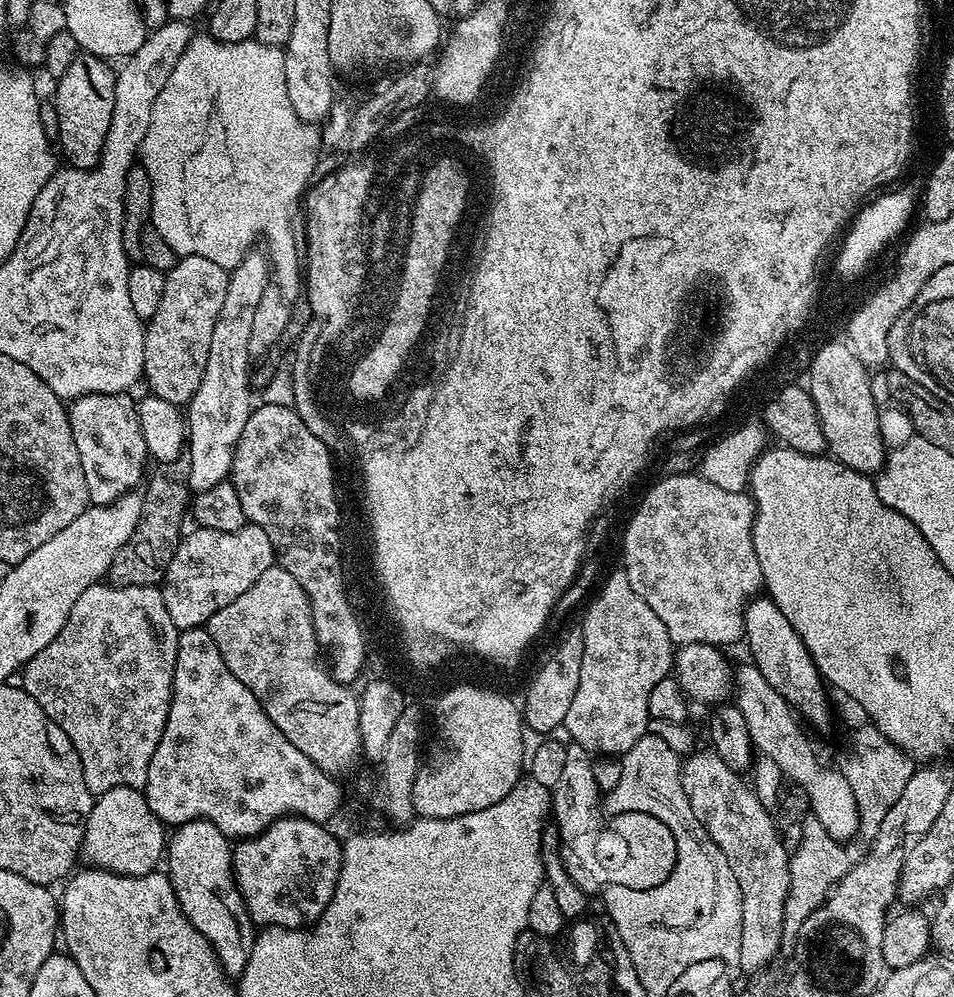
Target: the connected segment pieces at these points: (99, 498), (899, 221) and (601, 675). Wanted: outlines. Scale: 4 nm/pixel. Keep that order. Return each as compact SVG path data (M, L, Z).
M115 392L114 394L90 394L79 396L71 401L68 408L66 423L72 431L72 444L78 450L80 459L79 475L84 476L84 484L88 487L88 496L93 505L113 504L119 496L135 489L136 483L143 481L146 476L144 463L149 463L150 457L146 450L146 442L140 426L140 409L135 399L131 400L128 392Z
M910 182L892 192L885 191L867 201L853 217L847 236L836 260L836 272L844 280L860 277L872 260L907 226L922 190L917 182Z
M611 576L611 583L607 583L598 588L597 596L593 598L592 605L588 608L588 613L584 616L584 624L580 628L582 634L582 674L578 674L578 694L574 694L574 698L578 698L584 692L598 692L598 708L614 708L614 758L623 757L626 749L634 742L641 740L648 731L648 706L650 704L650 690L654 690L654 686L658 682L662 682L662 678L666 678L674 668L674 645L670 634L666 630L666 626L662 626L662 618L658 618L658 614L654 614L654 610L650 610L650 606L646 606L646 602L642 598L638 598L638 594L634 594L634 590L629 583L625 583L624 576Z

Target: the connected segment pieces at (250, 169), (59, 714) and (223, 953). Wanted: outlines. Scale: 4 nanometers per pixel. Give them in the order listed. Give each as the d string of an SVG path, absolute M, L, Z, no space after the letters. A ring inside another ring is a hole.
M209 34L193 35L192 40L186 46L186 50L182 54L182 58L178 58L178 66L174 66L174 70L170 74L170 78L166 78L166 86L162 86L162 94L158 94L158 98L154 102L154 110L150 114L150 126L146 130L146 138L140 144L139 163L146 170L146 174L150 174L150 182L152 183L152 218L151 227L158 230L158 234L162 234L162 238L166 238L166 242L170 242L170 246L176 251L177 257L181 256L201 256L202 258L210 258L210 262L216 263L226 269L234 269L238 266L238 262L242 262L242 258L253 247L252 243L257 243L261 239L257 234L258 230L258 200L278 200L278 192L280 192L280 182L278 182L278 168L290 168L290 158L294 158L296 152L296 136L298 136L298 125L300 119L294 114L294 110L290 106L290 98L286 94L286 66L284 65L284 54L279 47L263 48L256 38L246 41L234 42L227 44L226 42L215 40Z
M101 582L90 586L90 590L74 602L66 626L62 626L54 642L24 665L22 687L72 743L86 786L93 794L114 790L118 786L143 789L150 770L150 758L154 758L154 750L158 750L170 714L180 637L174 622L170 622L170 614L166 614L166 602L159 587L117 586Z
M191 820L177 825L173 832L173 835L172 833L169 835L166 844L164 864L167 878L171 882L180 909L183 910L191 927L212 945L225 973L232 978L239 977L249 960L254 936L253 933L250 934L244 929L246 913L241 901L236 898L228 900L227 892L230 894L236 892L235 877L232 875L232 846L229 837L224 836L209 820Z

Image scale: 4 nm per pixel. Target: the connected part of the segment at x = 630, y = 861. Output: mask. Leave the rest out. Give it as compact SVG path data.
M601 826L589 831L588 837L582 842L584 848L584 860L574 859L572 865L575 884L589 896L596 892L601 893L608 887L620 887L632 890L653 889L670 876L674 868L673 860L664 860L664 852L652 852L643 850L641 854L630 852L625 845L621 845L622 838L611 827Z

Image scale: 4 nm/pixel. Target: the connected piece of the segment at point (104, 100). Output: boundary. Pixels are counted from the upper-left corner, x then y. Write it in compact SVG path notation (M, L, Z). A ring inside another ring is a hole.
M77 54L74 62L66 66L66 74L55 81L56 132L60 135L58 152L74 168L92 168L100 163L106 130L110 130L110 114L114 110L116 72L107 59Z

